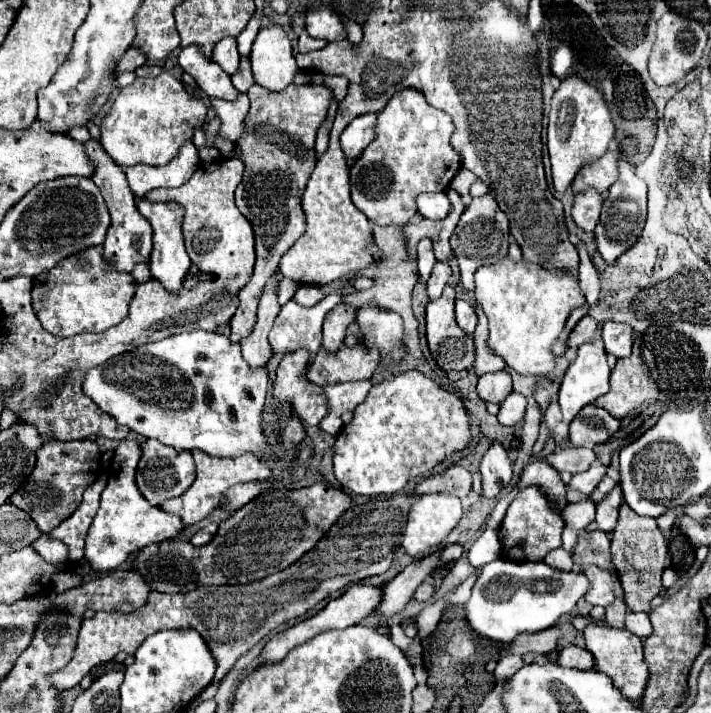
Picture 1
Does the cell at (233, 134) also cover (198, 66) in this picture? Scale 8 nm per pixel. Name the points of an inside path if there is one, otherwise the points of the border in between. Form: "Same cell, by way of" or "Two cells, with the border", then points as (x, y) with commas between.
Two cells, with the border (211, 98), (223, 99), (224, 101), (232, 102), (236, 101), (236, 99), (238, 99), (238, 97), (241, 94)

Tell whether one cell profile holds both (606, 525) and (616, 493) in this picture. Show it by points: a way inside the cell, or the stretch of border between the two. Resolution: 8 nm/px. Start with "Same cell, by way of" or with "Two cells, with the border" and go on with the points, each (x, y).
Same cell, by way of (603, 512)

